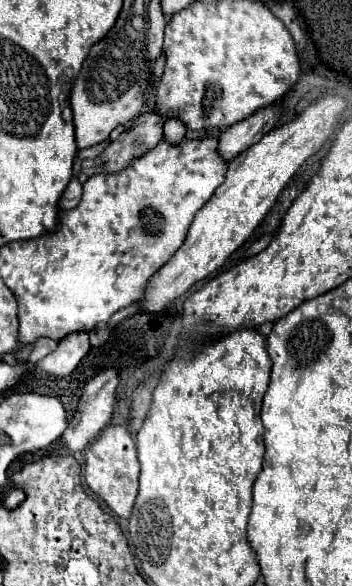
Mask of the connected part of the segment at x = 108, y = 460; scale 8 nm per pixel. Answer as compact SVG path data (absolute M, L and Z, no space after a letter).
M107 426L97 440L87 448L85 454L85 482L87 486L105 500L105 504L119 516L129 518L133 502L137 498L137 476L139 476L139 462L137 462L137 448L135 440L131 438L125 426Z

